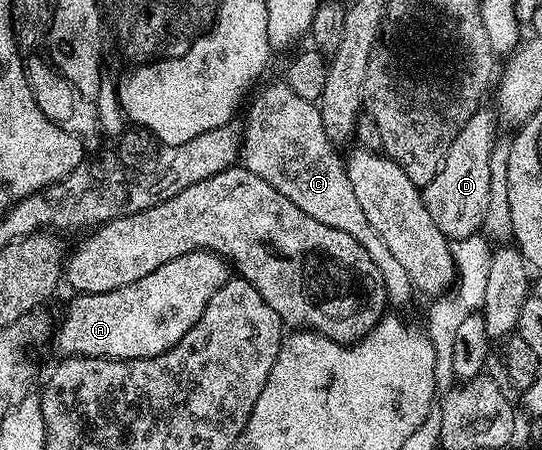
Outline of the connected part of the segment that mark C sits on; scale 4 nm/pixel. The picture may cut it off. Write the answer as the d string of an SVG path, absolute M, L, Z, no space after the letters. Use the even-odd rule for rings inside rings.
M284 81L274 83L258 93L259 91L255 94L257 97L250 107L248 119L242 129L242 161L245 168L270 183L276 191L290 199L290 203L301 208L312 219L318 220L318 223L349 234L360 246L365 247L366 253L373 261L376 257L384 257L386 243L377 231L370 227L369 220L359 206L358 197L349 181L347 166L343 158L335 153L335 144L326 135L319 106L315 102L299 98Z

